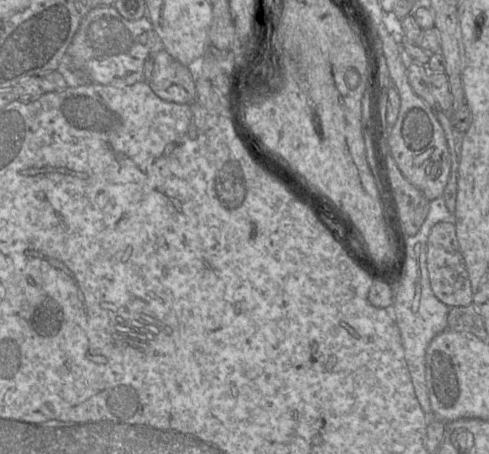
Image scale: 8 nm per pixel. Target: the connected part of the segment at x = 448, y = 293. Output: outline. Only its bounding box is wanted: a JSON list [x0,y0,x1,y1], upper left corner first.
[427,221,473,307]

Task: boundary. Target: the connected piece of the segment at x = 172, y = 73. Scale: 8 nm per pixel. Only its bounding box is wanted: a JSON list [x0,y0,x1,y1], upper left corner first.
[147,49,197,104]

